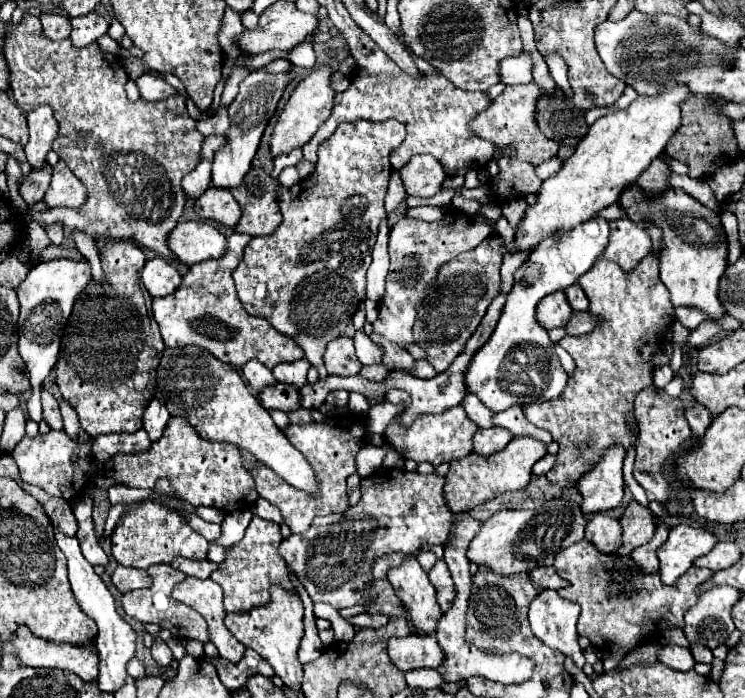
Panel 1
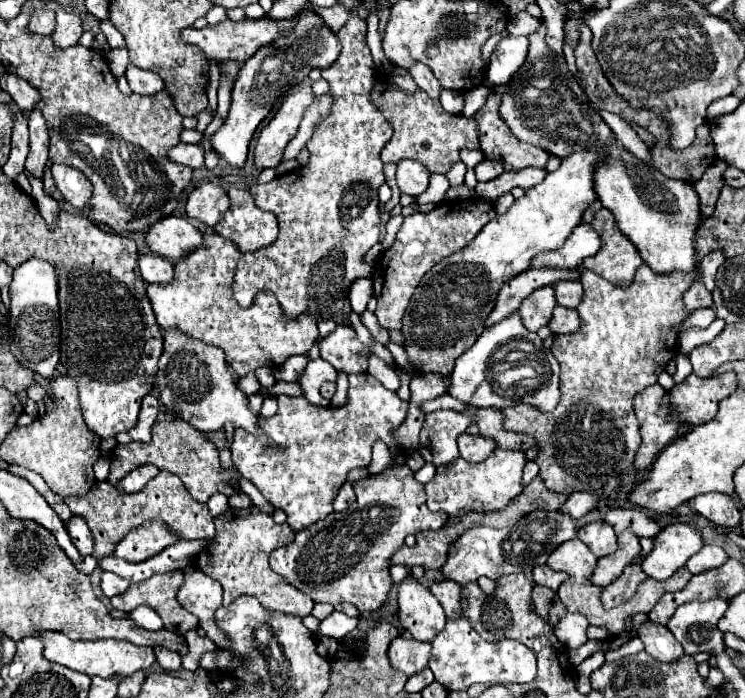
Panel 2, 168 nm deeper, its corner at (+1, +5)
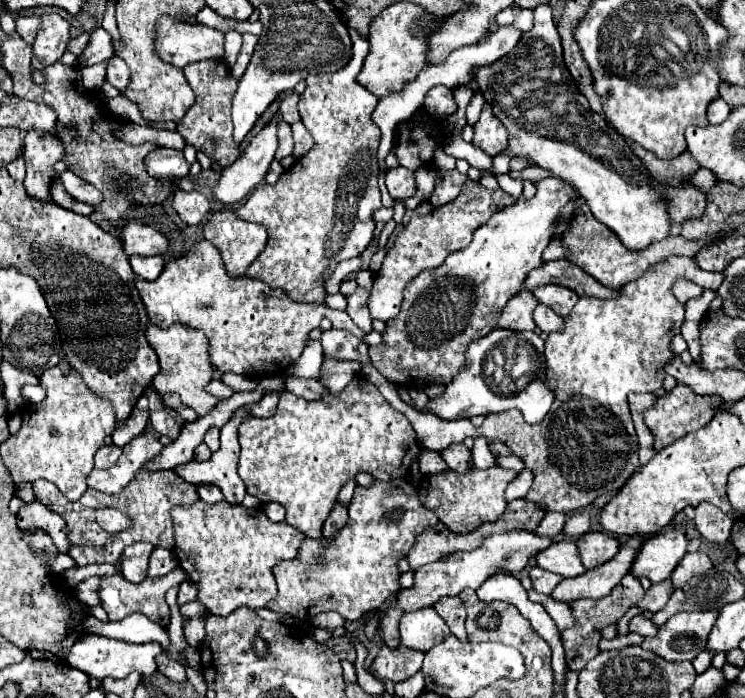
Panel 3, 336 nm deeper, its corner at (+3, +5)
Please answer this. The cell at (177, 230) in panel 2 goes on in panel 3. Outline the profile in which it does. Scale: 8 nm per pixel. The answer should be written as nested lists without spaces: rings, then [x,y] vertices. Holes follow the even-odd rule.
[[[127,221],[121,227],[119,241],[127,255],[163,255],[169,249],[169,239],[151,225]]]

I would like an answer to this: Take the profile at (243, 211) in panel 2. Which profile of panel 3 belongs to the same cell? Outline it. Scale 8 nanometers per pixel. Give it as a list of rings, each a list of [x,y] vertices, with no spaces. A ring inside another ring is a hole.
[[[221,209],[221,211],[213,213],[209,217],[209,221],[205,223],[205,239],[211,241],[219,249],[227,273],[233,275],[233,277],[243,277],[245,271],[247,271],[247,267],[265,249],[267,231],[265,231],[265,227],[261,227],[257,223],[247,223],[247,221],[237,219],[235,211],[231,211],[231,209]]]

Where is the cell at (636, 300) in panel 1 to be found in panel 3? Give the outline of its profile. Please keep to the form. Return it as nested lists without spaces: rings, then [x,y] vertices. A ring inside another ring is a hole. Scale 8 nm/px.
[[[669,257],[667,261],[651,267],[641,279],[625,285],[621,289],[621,299],[607,301],[607,299],[593,299],[593,297],[585,297],[585,295],[579,297],[571,315],[565,317],[565,327],[561,331],[549,333],[549,339],[545,341],[545,359],[547,359],[545,383],[555,393],[555,401],[553,401],[549,413],[545,415],[545,419],[537,425],[525,423],[522,414],[517,409],[489,414],[485,417],[481,427],[475,427],[469,419],[457,419],[457,421],[445,423],[443,419],[437,419],[431,413],[415,411],[413,407],[403,403],[395,385],[391,385],[387,379],[383,379],[381,373],[371,363],[367,363],[361,369],[361,373],[381,391],[381,395],[397,411],[401,411],[409,419],[411,427],[417,433],[421,447],[425,447],[429,451],[441,451],[441,449],[449,447],[451,443],[461,443],[465,437],[477,439],[481,435],[489,443],[499,441],[499,443],[507,445],[509,451],[523,461],[525,469],[529,469],[533,473],[533,485],[531,485],[529,493],[525,495],[525,501],[535,503],[545,511],[573,513],[577,509],[591,505],[597,497],[601,497],[605,493],[619,491],[629,481],[629,477],[641,467],[639,455],[637,455],[639,443],[637,443],[631,413],[627,407],[627,393],[631,393],[631,391],[647,393],[647,391],[655,391],[663,385],[663,377],[665,377],[663,367],[673,357],[669,343],[671,343],[675,331],[679,333],[679,329],[683,325],[683,313],[685,313],[683,303],[679,303],[675,299],[675,295],[671,293],[671,285],[679,277],[691,279],[697,285],[701,285],[705,289],[713,289],[713,291],[717,291],[717,287],[725,279],[723,273],[707,273],[701,267],[697,267],[695,259]]]

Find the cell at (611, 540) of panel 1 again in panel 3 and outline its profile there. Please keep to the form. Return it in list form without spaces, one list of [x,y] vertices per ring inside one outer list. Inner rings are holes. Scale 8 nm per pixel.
[[[595,531],[579,537],[577,547],[579,547],[581,563],[585,569],[593,569],[593,567],[599,567],[601,563],[607,563],[619,551],[617,539],[613,539],[607,533],[595,533]]]

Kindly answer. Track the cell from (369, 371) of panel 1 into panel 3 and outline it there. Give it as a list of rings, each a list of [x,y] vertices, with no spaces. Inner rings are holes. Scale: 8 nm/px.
[[[355,375],[351,383],[337,395],[325,389],[315,401],[289,395],[287,391],[281,393],[275,415],[267,419],[251,417],[239,425],[239,443],[239,477],[243,479],[247,493],[263,503],[281,503],[287,509],[287,523],[311,539],[321,537],[321,527],[333,509],[341,487],[349,479],[355,479],[355,475],[363,471],[371,473],[375,479],[387,481],[405,477],[409,463],[421,453],[421,447],[413,435],[413,427],[409,427],[405,415],[393,409],[377,391],[377,387],[373,387],[373,383],[369,383],[363,375]]]

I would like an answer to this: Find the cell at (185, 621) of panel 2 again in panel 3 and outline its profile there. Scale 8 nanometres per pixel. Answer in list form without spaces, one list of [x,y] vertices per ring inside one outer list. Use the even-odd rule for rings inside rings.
[[[181,567],[173,569],[171,573],[167,573],[163,577],[155,577],[155,579],[147,577],[139,585],[133,585],[133,583],[125,581],[119,573],[117,575],[109,575],[109,577],[101,577],[101,587],[99,587],[101,607],[107,611],[109,621],[121,621],[121,619],[125,619],[131,613],[143,613],[153,623],[157,623],[163,629],[167,629],[169,627],[169,605],[165,603],[165,593],[171,587],[181,585],[183,581],[185,581],[185,571],[181,571]]]

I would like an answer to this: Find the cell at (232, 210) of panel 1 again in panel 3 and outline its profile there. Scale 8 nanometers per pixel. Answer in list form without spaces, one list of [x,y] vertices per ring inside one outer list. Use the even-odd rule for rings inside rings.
[[[181,191],[173,193],[173,209],[185,225],[199,225],[211,211],[211,199],[201,191]]]

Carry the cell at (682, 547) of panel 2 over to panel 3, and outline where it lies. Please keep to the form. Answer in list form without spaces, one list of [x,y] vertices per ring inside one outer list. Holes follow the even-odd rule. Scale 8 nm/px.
[[[661,531],[647,537],[637,551],[629,573],[637,579],[647,577],[651,583],[665,581],[687,553],[687,543],[687,537],[679,531]]]

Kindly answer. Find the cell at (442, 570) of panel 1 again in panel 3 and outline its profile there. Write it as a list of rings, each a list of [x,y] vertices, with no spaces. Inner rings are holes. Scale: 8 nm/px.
[[[449,597],[449,599],[439,601],[435,605],[435,611],[445,619],[445,623],[451,629],[451,633],[457,639],[467,641],[467,633],[465,633],[465,607],[463,607],[459,597]]]

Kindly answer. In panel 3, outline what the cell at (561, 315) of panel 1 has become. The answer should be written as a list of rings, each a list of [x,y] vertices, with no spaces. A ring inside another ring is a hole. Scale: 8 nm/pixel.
[[[523,289],[521,295],[515,295],[503,307],[499,321],[497,321],[497,327],[511,329],[511,331],[535,331],[535,323],[531,317],[533,307],[537,307],[537,299],[533,299],[531,291]]]

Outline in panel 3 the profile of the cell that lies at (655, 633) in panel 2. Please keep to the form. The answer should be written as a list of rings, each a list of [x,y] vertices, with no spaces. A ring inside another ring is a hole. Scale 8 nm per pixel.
[[[637,615],[629,621],[629,631],[631,633],[639,633],[643,637],[647,635],[657,635],[657,627],[653,625],[653,621],[649,617],[643,617],[643,615]]]

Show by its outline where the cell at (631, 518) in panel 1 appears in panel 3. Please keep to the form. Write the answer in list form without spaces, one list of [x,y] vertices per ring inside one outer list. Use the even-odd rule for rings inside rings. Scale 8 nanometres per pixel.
[[[621,547],[619,553],[609,563],[589,569],[579,577],[563,579],[553,589],[551,597],[563,603],[569,603],[575,599],[603,599],[627,575],[633,559],[635,559],[635,551]]]

